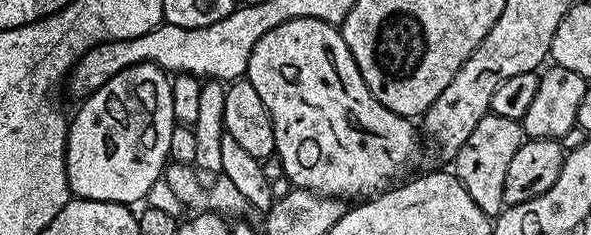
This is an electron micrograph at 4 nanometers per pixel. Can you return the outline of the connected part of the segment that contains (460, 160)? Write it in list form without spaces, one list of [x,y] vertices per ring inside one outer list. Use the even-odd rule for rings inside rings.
[[[487,114],[480,118],[480,123],[476,125],[476,130],[472,130],[468,142],[460,146],[460,150],[452,161],[452,171],[457,176],[458,181],[468,190],[468,195],[472,197],[472,202],[484,210],[484,214],[491,218],[497,218],[507,207],[504,202],[504,177],[508,175],[508,165],[512,163],[512,158],[516,150],[524,143],[524,133],[521,123],[512,118],[500,118],[493,114]]]

